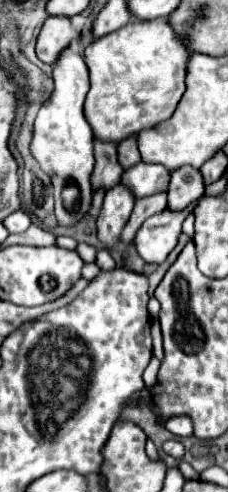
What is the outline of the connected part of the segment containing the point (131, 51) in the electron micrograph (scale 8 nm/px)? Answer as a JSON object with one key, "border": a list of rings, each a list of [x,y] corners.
{"border":[[[166,19],[130,21],[126,27],[108,33],[100,39],[94,39],[86,47],[86,65],[90,69],[90,91],[84,103],[84,115],[94,131],[94,139],[104,143],[120,143],[134,133],[152,129],[158,123],[166,121],[174,113],[186,89],[184,75],[186,75],[188,55],[190,51],[182,45],[180,39],[176,39]]]}

